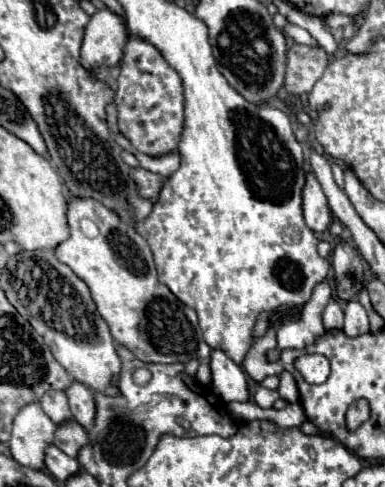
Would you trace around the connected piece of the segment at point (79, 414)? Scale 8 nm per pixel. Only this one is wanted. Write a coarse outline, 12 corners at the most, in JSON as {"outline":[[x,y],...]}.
{"outline":[[79,382],[69,386],[73,418],[89,432],[97,412],[95,394]]}

